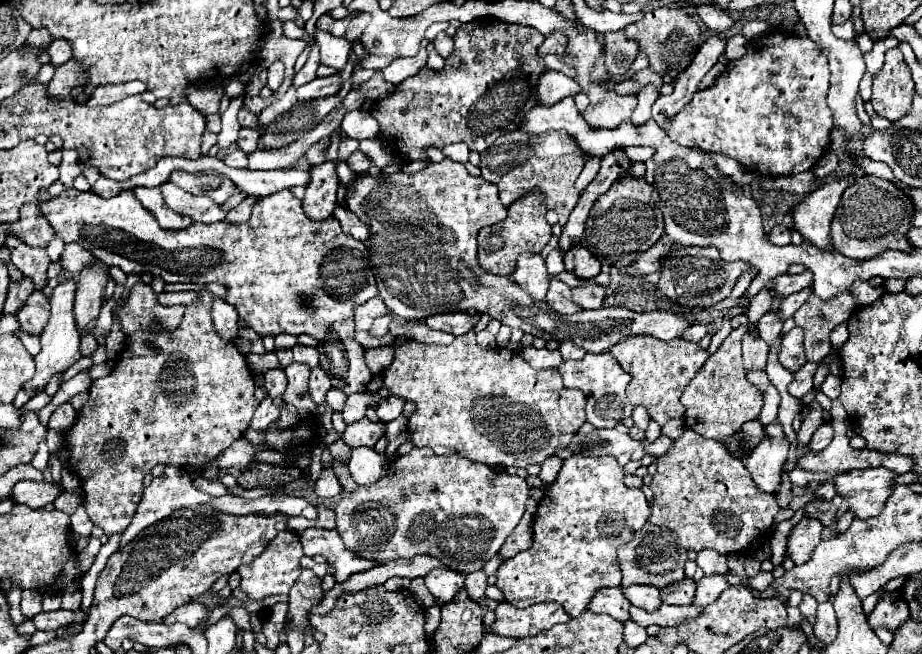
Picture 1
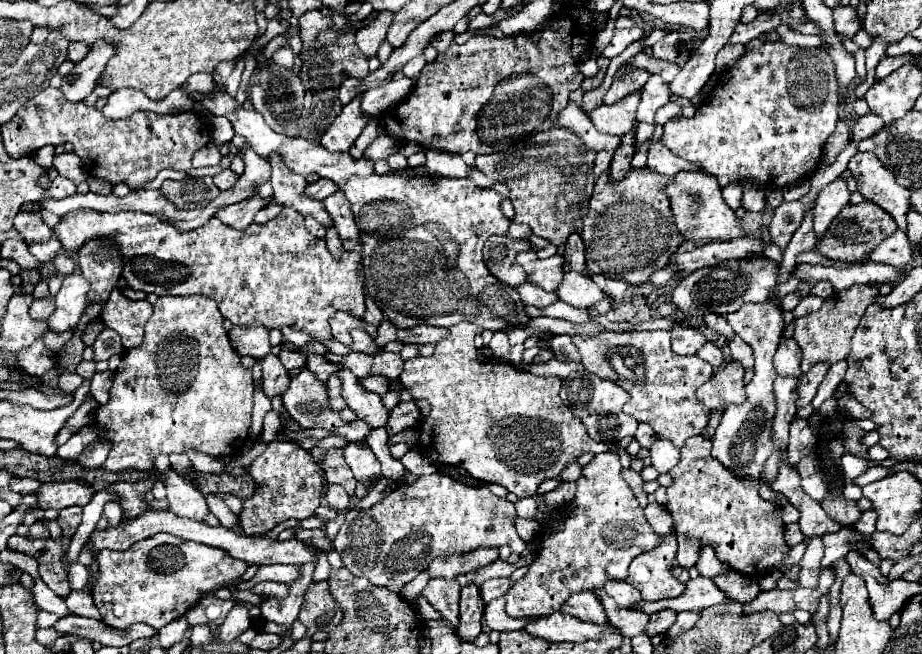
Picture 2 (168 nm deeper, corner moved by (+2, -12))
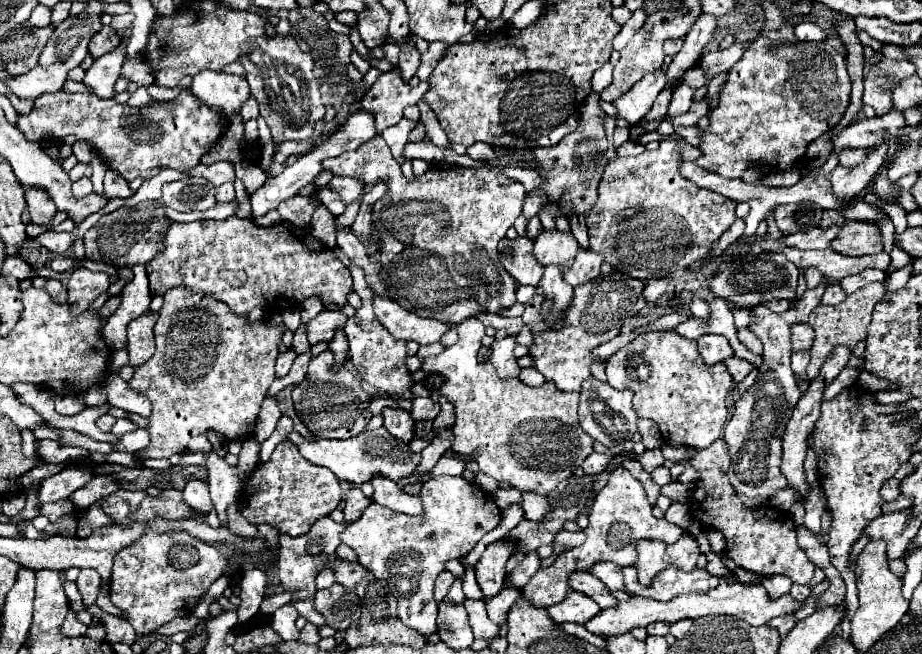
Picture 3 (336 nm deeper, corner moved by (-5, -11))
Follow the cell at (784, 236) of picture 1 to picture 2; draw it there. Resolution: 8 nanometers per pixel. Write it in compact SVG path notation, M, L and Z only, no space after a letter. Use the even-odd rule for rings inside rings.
M799 200L797 202L783 202L779 208L775 208L773 220L769 224L769 234L781 250L785 250L791 236L801 226L803 216L805 216L805 206Z

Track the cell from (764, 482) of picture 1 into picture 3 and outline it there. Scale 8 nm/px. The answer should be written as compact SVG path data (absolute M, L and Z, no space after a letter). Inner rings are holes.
M802 351L802 353L792 353L792 371L794 371L794 375L796 375L798 379L808 381L808 377L804 375L808 361L810 361L810 353L808 353L808 351Z

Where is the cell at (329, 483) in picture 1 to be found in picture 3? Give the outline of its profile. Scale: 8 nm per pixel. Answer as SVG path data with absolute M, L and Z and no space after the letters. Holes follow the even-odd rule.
M352 487L346 491L346 499L344 499L346 507L344 507L344 515L346 515L346 523L356 521L364 509L370 505L370 499L364 497L364 493L358 487Z

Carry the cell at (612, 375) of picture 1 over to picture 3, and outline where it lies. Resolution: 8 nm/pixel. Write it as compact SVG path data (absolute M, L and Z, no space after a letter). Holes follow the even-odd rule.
M592 377L592 379L584 379L582 383L582 391L580 391L580 427L596 441L600 441L606 447L616 447L622 445L626 441L632 439L632 435L638 431L636 423L638 423L638 415L632 409L632 391L628 389L614 389L608 383Z

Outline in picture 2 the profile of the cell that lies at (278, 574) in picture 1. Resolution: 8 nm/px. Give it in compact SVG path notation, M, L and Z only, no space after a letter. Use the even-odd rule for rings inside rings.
M261 582L253 588L255 594L259 596L275 596L275 598L285 598L285 592L287 592L287 584L279 584L279 582Z

